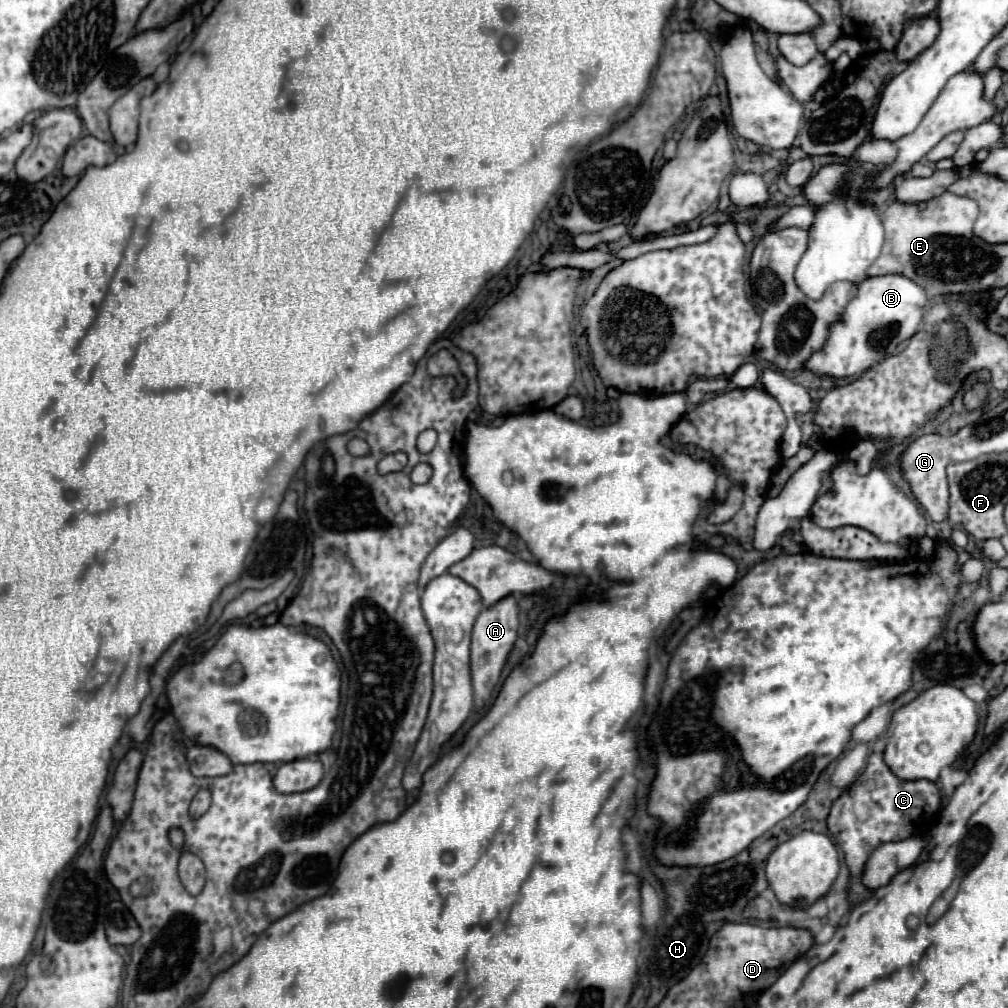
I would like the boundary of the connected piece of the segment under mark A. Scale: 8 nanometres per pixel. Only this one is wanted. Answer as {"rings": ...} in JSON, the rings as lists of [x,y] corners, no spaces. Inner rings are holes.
{"rings":[[[513,596],[503,598],[495,606],[487,608],[475,620],[473,636],[471,636],[471,684],[473,684],[473,696],[475,696],[475,712],[481,712],[487,706],[487,702],[491,700],[491,692],[499,684],[507,658],[519,638],[517,628],[519,628],[517,604],[515,604]]]}

